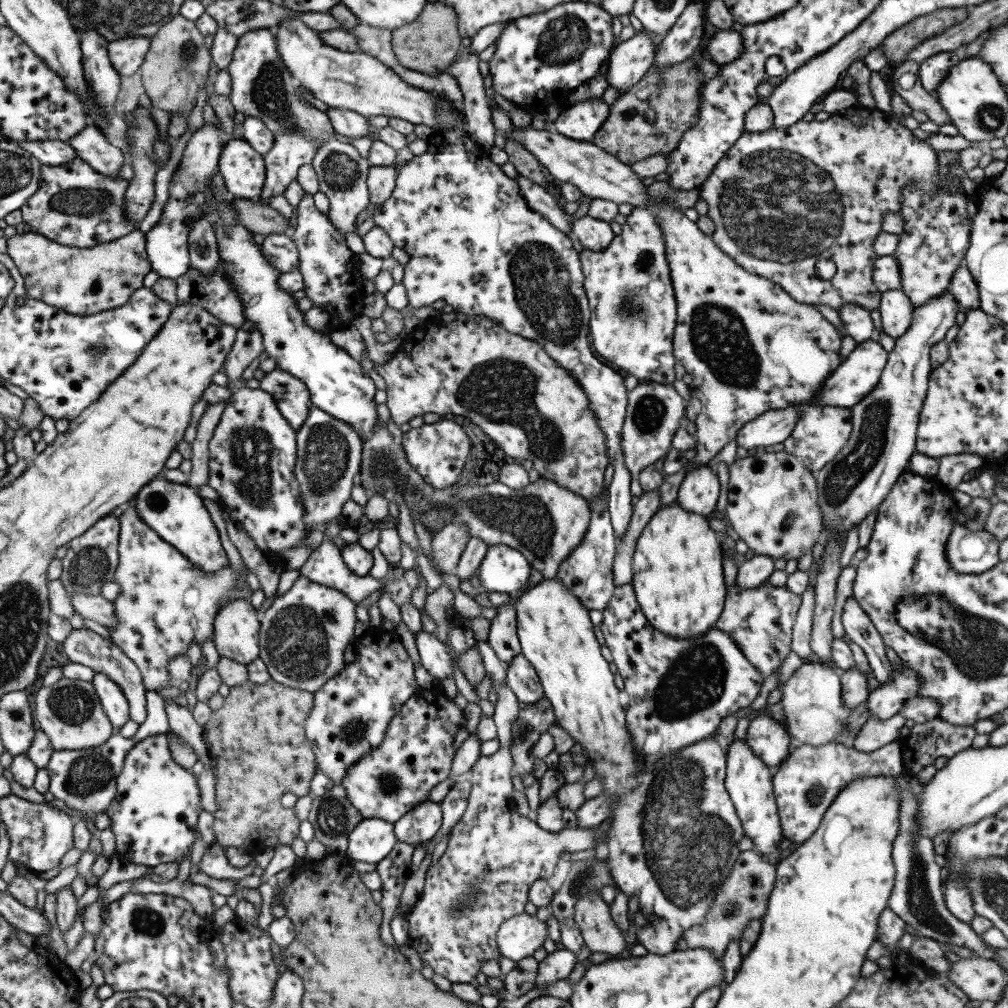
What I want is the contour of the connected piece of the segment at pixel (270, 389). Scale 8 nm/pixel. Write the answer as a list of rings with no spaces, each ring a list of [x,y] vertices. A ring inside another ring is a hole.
[[[277,366],[269,372],[264,372],[258,380],[258,387],[275,400],[277,410],[281,417],[287,420],[289,427],[295,432],[299,430],[307,417],[309,407],[312,406],[307,387]]]

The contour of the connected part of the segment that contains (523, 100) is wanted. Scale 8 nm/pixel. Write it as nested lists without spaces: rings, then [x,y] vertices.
[[[579,1],[563,2],[552,9],[508,21],[497,37],[494,44],[495,53],[487,64],[491,77],[490,87],[516,106],[536,109],[556,94],[566,94],[580,84],[584,86],[598,73],[601,65],[604,65],[610,56],[609,50],[614,39],[611,31],[612,22],[613,16],[606,10],[590,2]]]

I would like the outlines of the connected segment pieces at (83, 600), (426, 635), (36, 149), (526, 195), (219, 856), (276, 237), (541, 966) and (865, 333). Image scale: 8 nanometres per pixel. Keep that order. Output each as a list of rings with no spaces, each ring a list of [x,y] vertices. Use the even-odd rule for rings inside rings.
[[[74,593],[70,599],[70,603],[82,618],[93,620],[93,622],[97,622],[97,624],[101,624],[101,626],[106,628],[107,626],[114,626],[116,624],[112,601],[105,600],[100,594],[91,596],[90,594]]]
[[[423,629],[414,634],[414,642],[420,665],[434,679],[435,683],[445,680],[447,676],[453,678],[453,666],[445,651],[445,644],[439,642],[433,633]]]
[[[58,140],[16,141],[16,143],[35,157],[41,165],[59,166],[77,157],[67,142]]]
[[[519,174],[515,182],[519,186],[519,193],[531,210],[543,215],[543,218],[546,218],[557,230],[563,231],[566,235],[570,232],[570,217],[557,206],[556,200],[546,190]]]
[[[214,841],[207,846],[197,864],[198,872],[216,880],[231,879],[233,881],[239,881],[253,873],[255,865],[253,860],[245,866],[235,868],[228,863],[224,850],[223,846]]]
[[[269,233],[260,244],[263,258],[279,273],[296,270],[298,252],[289,235]]]
[[[556,949],[551,954],[547,954],[545,959],[538,962],[537,974],[532,986],[543,988],[553,980],[566,978],[575,963],[575,953],[571,953],[567,949]]]
[[[844,304],[838,308],[839,320],[842,322],[849,344],[856,344],[871,338],[875,331],[869,311],[856,304]]]

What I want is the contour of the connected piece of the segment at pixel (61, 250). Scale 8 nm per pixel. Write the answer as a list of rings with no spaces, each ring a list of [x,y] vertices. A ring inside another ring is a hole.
[[[138,228],[111,242],[100,242],[91,248],[63,246],[47,240],[38,232],[15,234],[6,239],[6,253],[13,261],[24,282],[25,294],[67,314],[92,315],[125,304],[135,289],[141,288],[143,277],[150,271],[145,252],[145,237]]]

